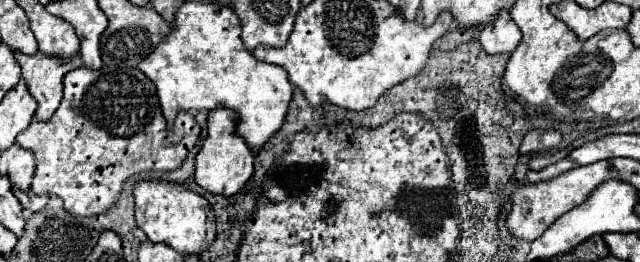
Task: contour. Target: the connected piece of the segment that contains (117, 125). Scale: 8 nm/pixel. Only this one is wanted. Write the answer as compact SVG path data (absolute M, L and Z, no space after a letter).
M103 65L101 69L93 71L87 67L79 67L65 75L63 85L63 99L51 121L33 119L31 125L19 133L17 145L31 151L35 157L31 193L53 193L61 197L67 213L71 215L93 217L109 211L119 201L123 185L129 177L147 179L155 177L157 173L179 169L189 151L199 141L201 127L189 113L181 113L181 119L175 119L175 125L167 129L165 117L159 107L157 89L151 79L139 69L119 69Z

